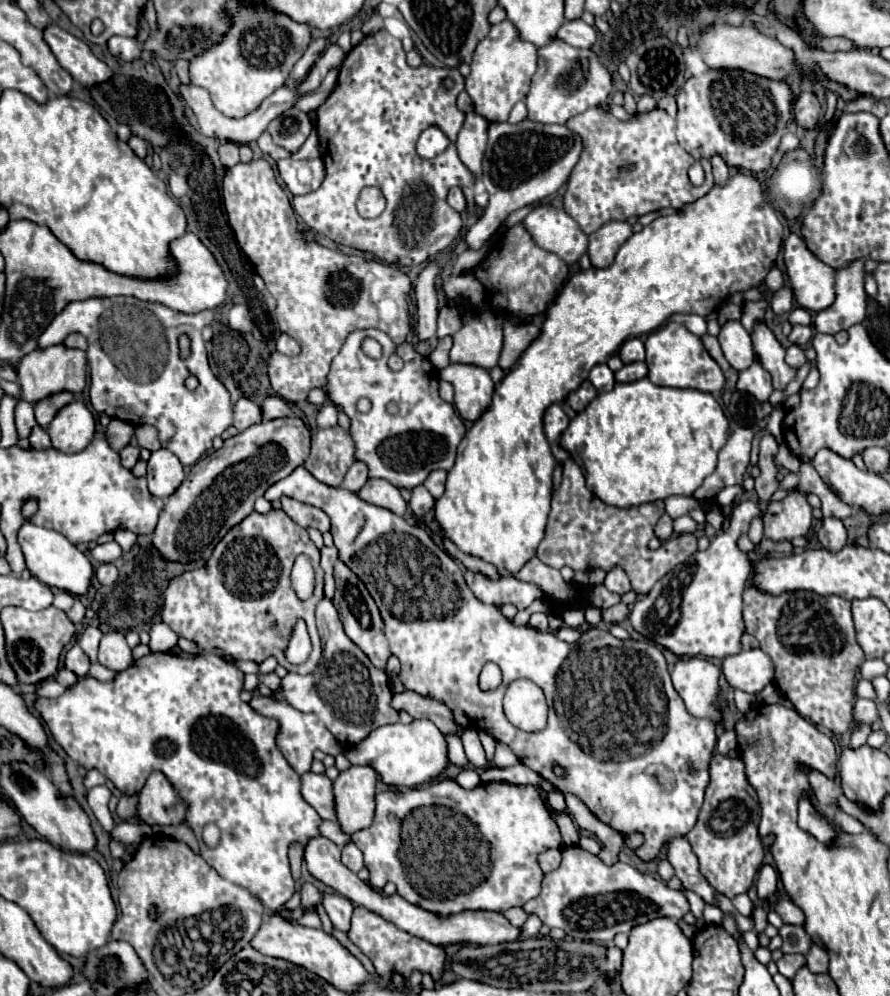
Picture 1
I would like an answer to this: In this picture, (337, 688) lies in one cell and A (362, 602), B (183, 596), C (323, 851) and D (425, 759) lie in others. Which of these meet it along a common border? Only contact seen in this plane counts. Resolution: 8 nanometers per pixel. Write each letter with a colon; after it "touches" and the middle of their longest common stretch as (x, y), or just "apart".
A: touches (352, 640)
B: touches (318, 634)
C: apart
D: touches (370, 734)

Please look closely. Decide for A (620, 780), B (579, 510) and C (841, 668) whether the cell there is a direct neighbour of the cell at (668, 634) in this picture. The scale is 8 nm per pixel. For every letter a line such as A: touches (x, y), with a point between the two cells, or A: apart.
A: touches (654, 643)
B: touches (668, 572)
C: touches (742, 607)

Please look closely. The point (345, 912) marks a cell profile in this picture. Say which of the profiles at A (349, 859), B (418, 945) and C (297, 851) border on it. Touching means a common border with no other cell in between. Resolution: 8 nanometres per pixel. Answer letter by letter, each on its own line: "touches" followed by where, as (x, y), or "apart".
A: apart
B: touches (350, 919)
C: apart

